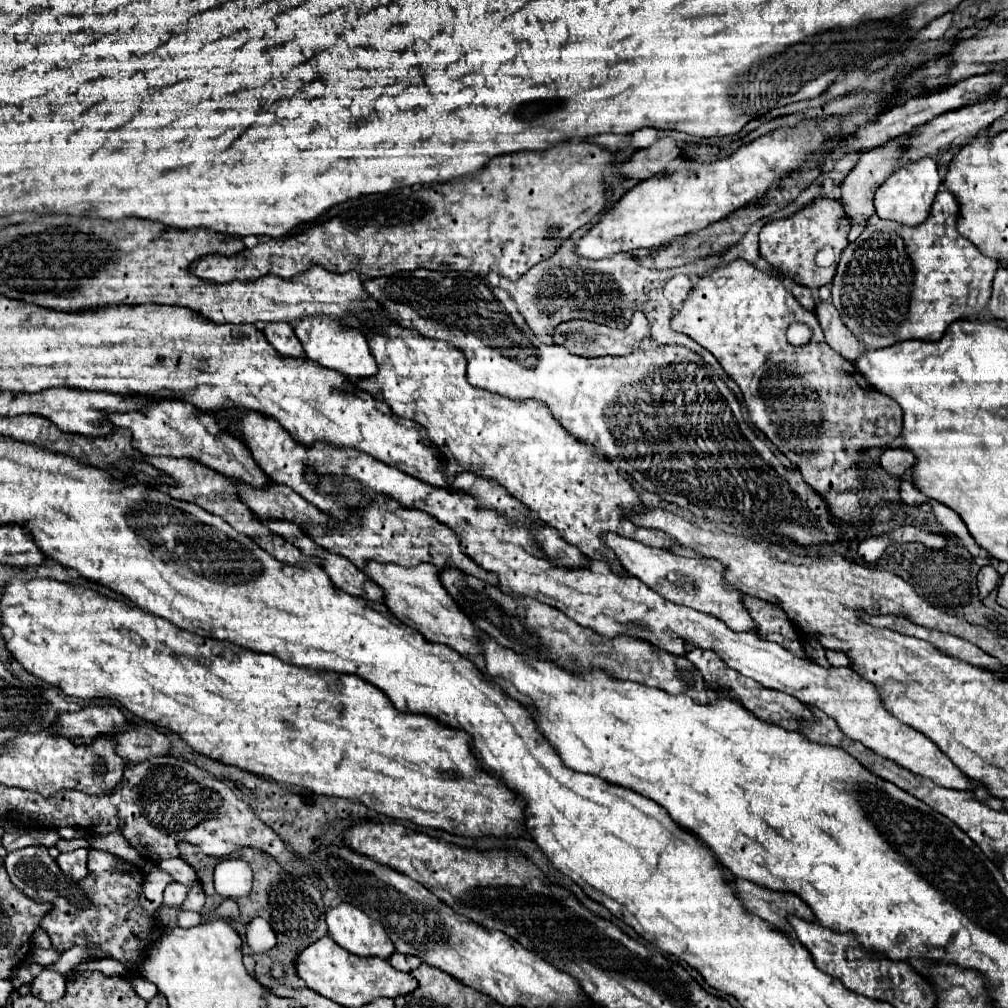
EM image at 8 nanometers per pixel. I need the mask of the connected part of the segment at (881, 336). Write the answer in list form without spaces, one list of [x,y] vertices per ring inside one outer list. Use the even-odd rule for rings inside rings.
[[[939,191],[929,219],[925,219],[921,225],[909,227],[897,221],[873,217],[865,231],[841,253],[841,261],[831,283],[833,305],[841,313],[843,323],[851,327],[853,335],[865,347],[889,347],[905,339],[939,341],[953,321],[979,315],[979,311],[987,305],[999,263],[983,255],[969,239],[957,233],[957,217],[959,205],[955,195],[949,191]]]

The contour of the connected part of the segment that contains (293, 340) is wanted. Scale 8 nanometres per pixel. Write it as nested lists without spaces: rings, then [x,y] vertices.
[[[267,323],[265,329],[265,339],[285,357],[305,357],[303,347],[299,339],[293,333],[293,327],[289,323]]]

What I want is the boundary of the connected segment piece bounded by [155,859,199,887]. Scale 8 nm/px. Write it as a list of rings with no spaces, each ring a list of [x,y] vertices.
[[[167,859],[167,861],[157,861],[155,863],[161,871],[169,873],[173,877],[173,881],[185,885],[185,887],[191,887],[199,881],[199,877],[195,875],[193,867],[187,865],[183,859]]]

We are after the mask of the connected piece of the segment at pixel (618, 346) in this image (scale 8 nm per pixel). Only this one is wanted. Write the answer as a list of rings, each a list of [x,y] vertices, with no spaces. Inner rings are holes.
[[[641,311],[633,313],[633,319],[623,329],[611,329],[605,325],[597,325],[591,321],[565,321],[555,327],[553,343],[565,347],[567,351],[581,355],[581,357],[603,357],[603,355],[629,355],[649,337],[649,321]]]

